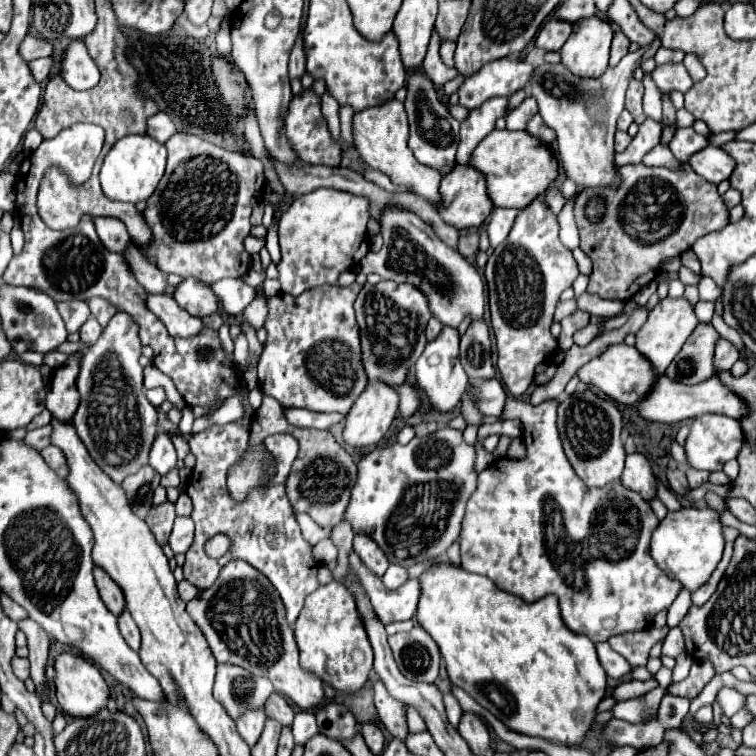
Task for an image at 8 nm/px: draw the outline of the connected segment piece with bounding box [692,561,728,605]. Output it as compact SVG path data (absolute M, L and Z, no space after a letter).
M722 561L722 563L718 565L718 569L712 573L712 577L710 577L700 589L696 589L696 591L692 593L692 603L694 603L694 605L704 605L704 603L712 597L712 593L716 591L716 587L718 587L724 571L726 571L726 567L728 567L728 563Z

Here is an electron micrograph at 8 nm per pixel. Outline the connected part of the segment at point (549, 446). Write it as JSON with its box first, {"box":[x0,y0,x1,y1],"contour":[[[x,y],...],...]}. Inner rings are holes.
{"box":[462,397,682,643],"contour":[[[508,397],[502,409],[502,417],[518,417],[522,419],[522,439],[526,443],[526,459],[522,461],[512,461],[512,459],[496,459],[488,469],[484,469],[478,475],[478,489],[474,491],[474,495],[468,501],[466,507],[466,517],[462,523],[462,569],[466,569],[468,573],[478,573],[484,575],[488,579],[492,579],[496,583],[498,589],[506,591],[506,593],[514,593],[520,595],[524,601],[538,601],[544,595],[556,595],[559,600],[560,611],[562,611],[562,619],[564,623],[574,631],[574,633],[582,633],[588,635],[594,643],[600,641],[608,641],[612,635],[620,635],[626,631],[640,631],[646,629],[648,625],[652,625],[652,619],[656,613],[660,613],[662,609],[668,609],[672,605],[672,601],[676,599],[678,591],[682,589],[682,585],[676,579],[670,579],[658,565],[656,561],[650,557],[650,537],[654,533],[654,529],[658,527],[658,517],[654,515],[654,511],[650,509],[650,505],[646,501],[642,501],[642,497],[638,497],[638,493],[630,493],[630,489],[626,489],[620,481],[618,485],[606,485],[606,489],[590,489],[586,487],[580,477],[574,473],[574,469],[570,469],[570,461],[566,461],[562,443],[558,439],[558,427],[556,427],[556,409],[558,409],[558,401],[550,399],[540,403],[538,407],[524,403],[524,401],[516,401],[514,397]]]}

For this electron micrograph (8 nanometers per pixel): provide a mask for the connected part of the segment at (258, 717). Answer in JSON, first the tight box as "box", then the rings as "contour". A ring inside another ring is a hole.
{"box":[236,707,266,745],"contour":[[[250,707],[244,715],[240,715],[240,717],[236,719],[238,733],[242,735],[242,739],[244,739],[248,745],[254,745],[254,743],[258,741],[258,735],[260,735],[262,729],[264,729],[264,721],[266,721],[264,707]]]}

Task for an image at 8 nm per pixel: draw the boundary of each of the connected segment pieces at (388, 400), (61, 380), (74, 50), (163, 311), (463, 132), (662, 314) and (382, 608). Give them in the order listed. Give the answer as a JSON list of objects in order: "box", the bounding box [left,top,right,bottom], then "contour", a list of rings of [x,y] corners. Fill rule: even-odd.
[{"box":[344,379,398,451],"contour":[[[380,379],[370,381],[346,417],[344,441],[352,447],[362,447],[364,451],[374,449],[376,445],[380,445],[380,441],[384,441],[386,433],[390,433],[390,427],[392,427],[396,413],[398,413],[398,393],[394,391],[394,387],[386,385]]]},{"box":[46,353,80,421],"contour":[[[78,353],[70,355],[68,363],[54,371],[52,381],[48,385],[48,397],[46,407],[58,421],[72,421],[78,405],[80,405],[80,393],[76,389],[76,377],[80,371]]]},{"box":[60,41,100,91],"contour":[[[72,41],[70,47],[66,49],[60,63],[60,75],[76,91],[90,89],[100,81],[98,67],[86,53],[86,45],[82,41]]]},{"box":[148,295,206,337],"contour":[[[148,295],[148,307],[160,317],[160,321],[166,325],[170,335],[194,337],[206,329],[202,319],[192,317],[188,311],[178,307],[174,297],[170,297],[170,295],[166,295],[166,297]]]},{"box":[456,97,508,165],"contour":[[[492,97],[486,101],[486,105],[470,111],[468,119],[462,123],[460,129],[460,145],[456,153],[456,161],[460,165],[468,165],[472,149],[494,129],[494,123],[498,117],[506,115],[508,99],[504,97]]]},{"box":[636,297,698,377],"contour":[[[666,297],[662,299],[648,315],[648,321],[640,327],[640,331],[636,333],[636,349],[638,353],[648,359],[650,367],[654,369],[656,377],[662,377],[666,367],[672,363],[672,359],[680,353],[682,345],[686,343],[686,339],[692,335],[692,331],[696,329],[698,325],[698,319],[694,315],[694,307],[684,299],[672,299],[672,297]]]},{"box":[348,551,420,623],"contour":[[[356,551],[348,553],[348,567],[354,571],[362,587],[366,589],[370,603],[374,611],[378,613],[380,621],[392,623],[392,621],[406,621],[412,619],[416,613],[416,605],[420,599],[420,579],[408,579],[402,587],[388,591],[382,585],[382,579],[376,577],[356,555]]]}]

